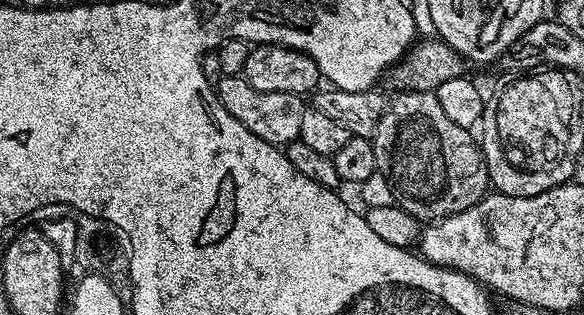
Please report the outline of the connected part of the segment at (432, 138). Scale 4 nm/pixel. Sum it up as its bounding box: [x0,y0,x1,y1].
[370,91,490,223]

